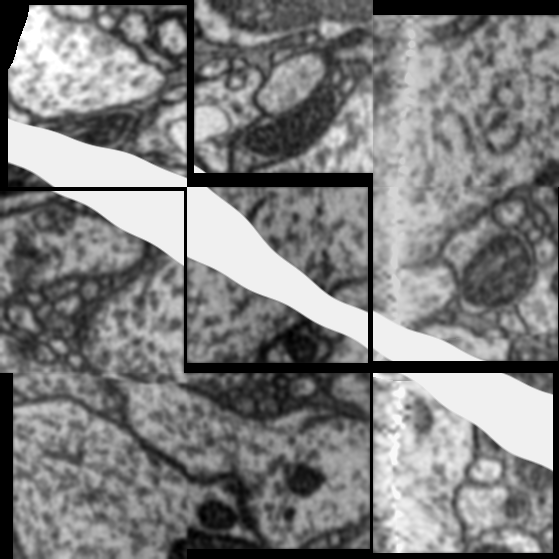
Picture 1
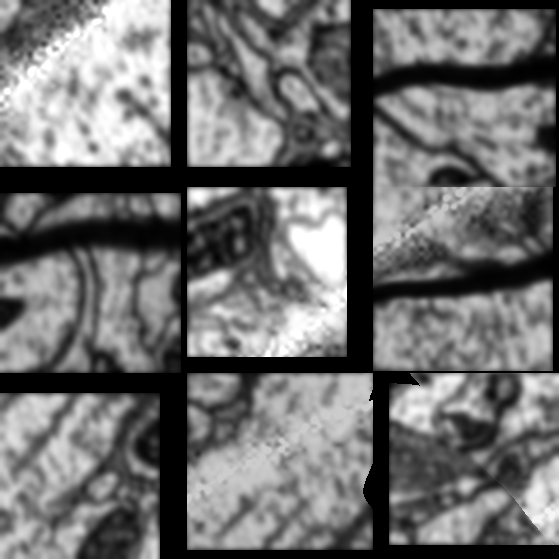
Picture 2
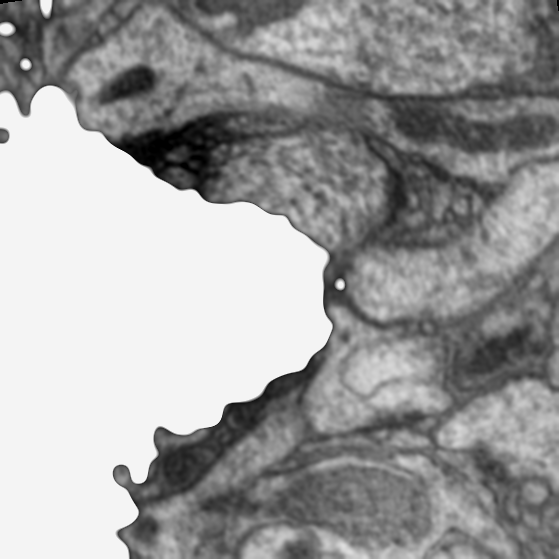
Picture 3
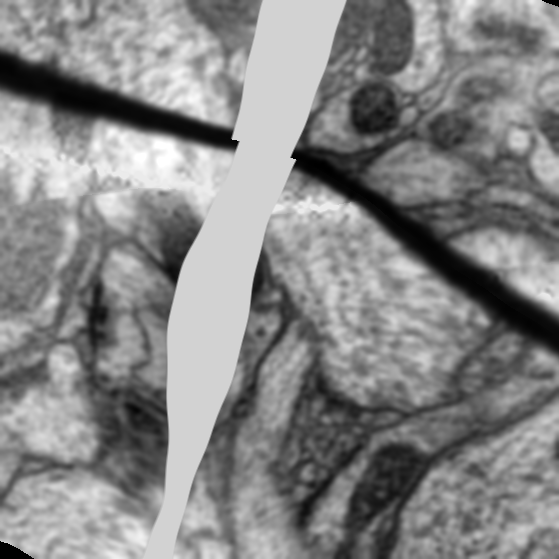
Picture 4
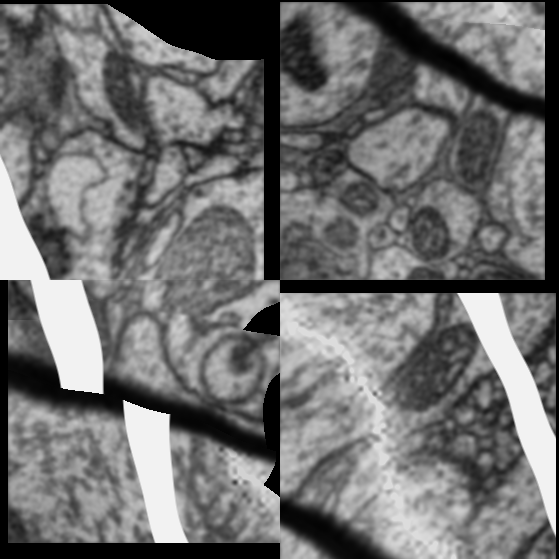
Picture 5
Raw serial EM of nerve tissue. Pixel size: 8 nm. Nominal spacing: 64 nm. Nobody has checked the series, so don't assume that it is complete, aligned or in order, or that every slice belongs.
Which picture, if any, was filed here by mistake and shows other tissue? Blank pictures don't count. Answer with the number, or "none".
none

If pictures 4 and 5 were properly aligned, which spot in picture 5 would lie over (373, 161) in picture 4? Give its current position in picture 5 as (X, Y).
(425, 166)

